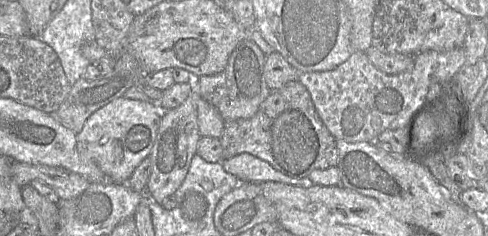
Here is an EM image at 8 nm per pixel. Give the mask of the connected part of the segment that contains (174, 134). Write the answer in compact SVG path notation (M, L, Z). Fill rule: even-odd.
M194 89L179 107L162 112L156 140L149 155L151 174L146 188L146 193L159 204L174 195L180 187L187 175L192 158L197 153L197 145L201 137L197 124L197 103L199 99L202 99L202 97Z

